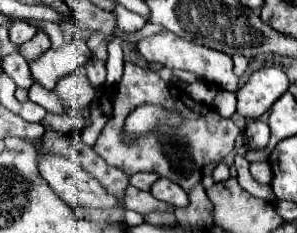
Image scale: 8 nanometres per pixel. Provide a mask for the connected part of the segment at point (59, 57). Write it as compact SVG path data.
M63 20L61 28L65 34L69 34L69 44L61 48L49 48L39 56L39 62L29 62L33 78L37 78L47 90L55 88L59 76L75 72L91 58L83 36L79 36L79 30L69 20Z

